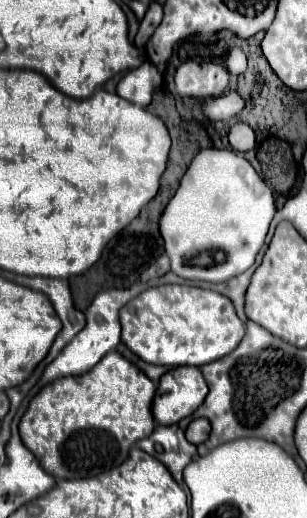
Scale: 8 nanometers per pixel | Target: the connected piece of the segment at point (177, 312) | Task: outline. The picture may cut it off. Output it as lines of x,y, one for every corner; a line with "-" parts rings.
184,284
148,288
122,308
120,320
122,342
144,362
162,366
210,364
230,354
246,334
230,298
214,290

